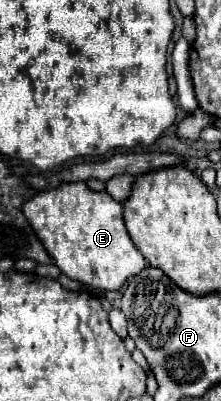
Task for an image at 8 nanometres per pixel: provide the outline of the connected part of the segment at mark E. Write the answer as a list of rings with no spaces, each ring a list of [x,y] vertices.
[[[83,181],[39,191],[23,207],[55,265],[69,279],[101,291],[117,291],[129,277],[139,275],[147,267],[145,257],[125,229],[123,205],[111,199],[111,195],[91,191]]]

